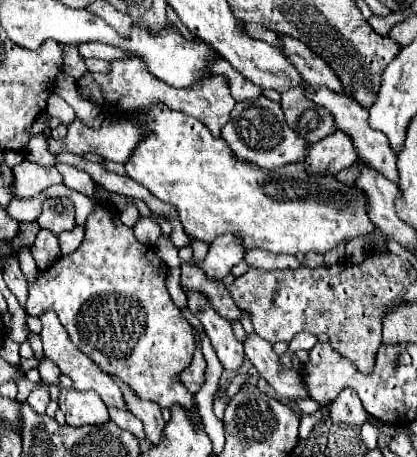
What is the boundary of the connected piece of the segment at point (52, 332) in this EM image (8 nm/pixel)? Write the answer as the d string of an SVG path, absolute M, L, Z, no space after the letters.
M46 311L46 313L40 317L40 321L42 321L40 339L42 339L42 343L44 343L44 355L48 355L48 357L60 367L62 375L66 375L66 377L70 377L70 379L74 381L74 389L76 389L76 391L88 391L88 389L92 389L92 391L96 391L96 393L102 397L102 401L104 401L110 409L124 409L124 411L128 411L128 405L126 405L124 397L120 395L120 389L116 387L116 383L110 379L110 375L106 375L106 373L102 373L100 369L96 369L96 363L94 363L86 353L82 353L82 351L70 341L68 331L66 331L64 325L60 323L58 315L56 315L54 311Z

